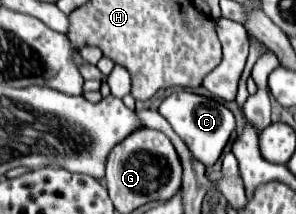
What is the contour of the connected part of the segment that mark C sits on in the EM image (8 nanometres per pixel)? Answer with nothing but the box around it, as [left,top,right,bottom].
[158,92,236,168]

